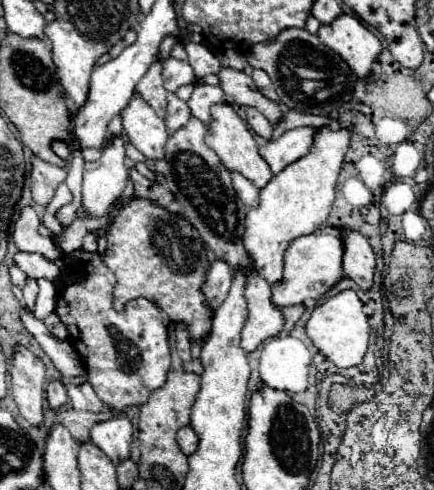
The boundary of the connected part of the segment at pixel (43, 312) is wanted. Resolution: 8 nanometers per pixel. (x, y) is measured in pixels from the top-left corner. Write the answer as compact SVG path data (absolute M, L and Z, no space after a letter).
M53 286L53 290L51 288L43 288L41 290L41 294L37 296L37 302L35 302L35 310L33 310L33 314L37 314L37 318L45 318L47 314L51 314L53 310L55 310L55 298L57 298L57 292L55 292L55 286Z

